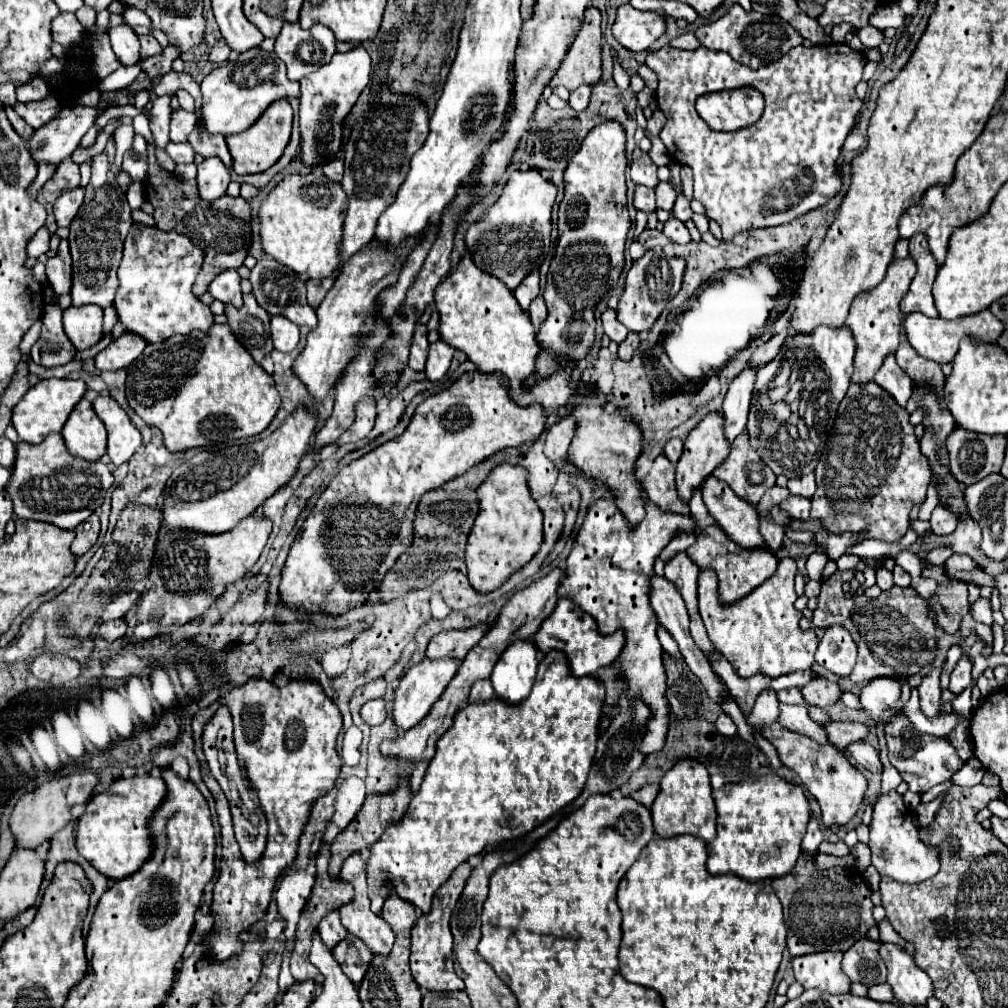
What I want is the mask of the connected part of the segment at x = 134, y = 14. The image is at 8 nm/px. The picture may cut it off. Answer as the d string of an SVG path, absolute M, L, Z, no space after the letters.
M123 6L121 16L123 16L123 20L125 20L129 26L133 26L133 28L135 28L135 26L145 26L145 28L151 26L151 20L149 20L141 10L137 10L137 8Z

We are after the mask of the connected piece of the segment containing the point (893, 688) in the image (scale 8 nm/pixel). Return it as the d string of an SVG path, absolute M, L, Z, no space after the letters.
M877 676L861 690L859 704L867 718L873 722L873 726L879 724L879 718L885 710L889 710L901 700L901 686L903 682L897 678Z

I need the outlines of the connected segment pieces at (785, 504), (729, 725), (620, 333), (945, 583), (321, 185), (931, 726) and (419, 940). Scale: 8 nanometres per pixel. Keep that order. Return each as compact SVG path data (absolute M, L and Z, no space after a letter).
M789 496L787 500L783 500L779 504L791 518L797 520L807 520L809 518L809 510L811 510L811 502L807 498L797 498L797 496Z
M721 714L721 716L717 718L715 726L717 726L717 730L721 730L721 734L725 734L725 736L735 736L735 734L737 734L737 726L735 726L735 722L733 722L727 714Z
M607 308L607 310L603 312L603 316L601 316L601 318L603 318L603 328L605 328L605 334L607 334L611 340L615 340L615 342L623 342L629 330L625 330L625 326L621 326L621 322L617 322L615 310Z
M925 566L923 576L937 580L937 592L933 598L933 606L937 610L935 612L937 624L945 632L955 634L959 630L963 616L969 612L967 584L957 582L955 578L945 578L943 566Z
M319 168L309 174L285 176L261 202L259 236L263 250L277 262L307 278L331 276L339 266L337 248L341 242L341 226L345 218L347 196L341 184L329 182Z
M911 688L911 698L909 698L909 706L905 708L909 720L913 722L913 726L917 726L917 730L925 732L925 734L933 734L939 738L947 738L951 734L951 730L959 724L961 716L951 710L945 716L935 716L935 718L927 718L921 710L919 710L919 702L917 702L917 688Z
M463 862L453 874L451 878L437 890L437 894L433 896L433 906L429 914L423 914L417 918L413 930L411 930L411 972L415 982L421 988L427 988L431 992L451 992L451 990L463 990L463 980L455 974L453 968L453 936L449 930L449 918L451 912L461 896L461 890L469 878L471 866L469 862Z

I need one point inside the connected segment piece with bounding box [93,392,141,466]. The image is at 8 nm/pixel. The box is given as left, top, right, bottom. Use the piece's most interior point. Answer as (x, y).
(124, 439)

